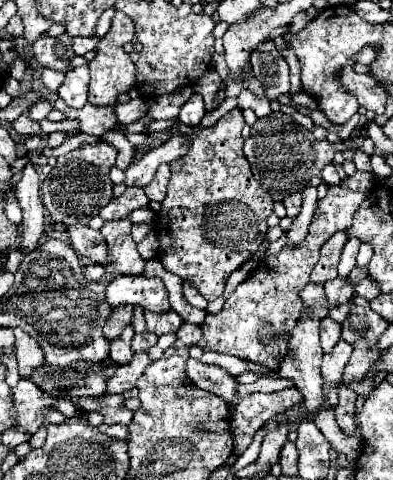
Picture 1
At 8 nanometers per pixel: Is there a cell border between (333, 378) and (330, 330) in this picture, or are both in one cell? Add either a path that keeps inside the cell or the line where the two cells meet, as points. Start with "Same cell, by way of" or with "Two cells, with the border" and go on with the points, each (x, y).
Two cells, with the border (324, 353), (330, 353), (335, 348), (335, 345), (337, 345), (337, 343), (342, 338)

